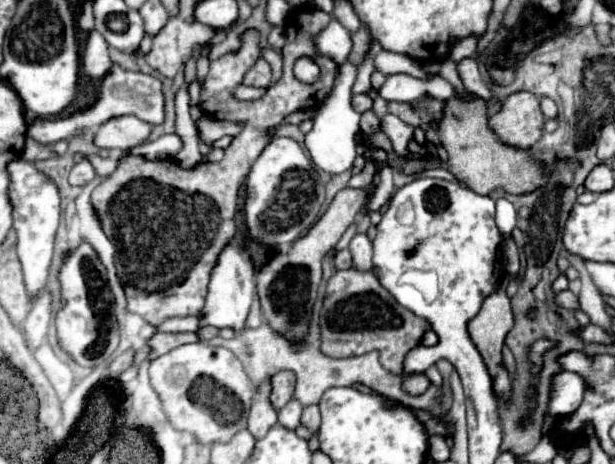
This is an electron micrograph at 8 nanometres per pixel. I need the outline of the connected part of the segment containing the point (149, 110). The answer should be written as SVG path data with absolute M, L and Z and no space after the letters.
M112 65L110 71L106 73L106 77L100 81L100 93L94 101L92 107L82 109L72 113L66 119L38 119L30 129L28 135L32 139L36 139L38 143L56 143L56 141L64 141L70 139L72 135L90 129L90 127L98 127L100 123L104 123L106 119L112 117L120 117L120 115L134 115L146 123L158 125L164 119L164 97L162 97L162 85L156 77L152 75L144 75L138 71L126 71L120 65Z

